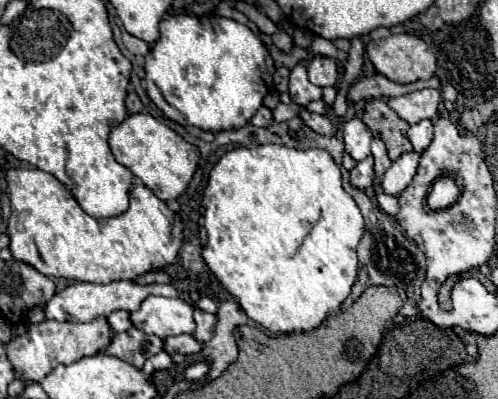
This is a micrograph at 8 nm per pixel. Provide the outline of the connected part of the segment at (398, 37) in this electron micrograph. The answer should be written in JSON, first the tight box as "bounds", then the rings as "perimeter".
{"bounds":[366,34,436,84],"perimeter":[[[392,34],[382,40],[370,40],[366,46],[366,54],[374,64],[376,72],[386,76],[398,84],[410,84],[416,80],[428,80],[436,72],[436,56],[428,48],[428,44],[412,34]]]}

